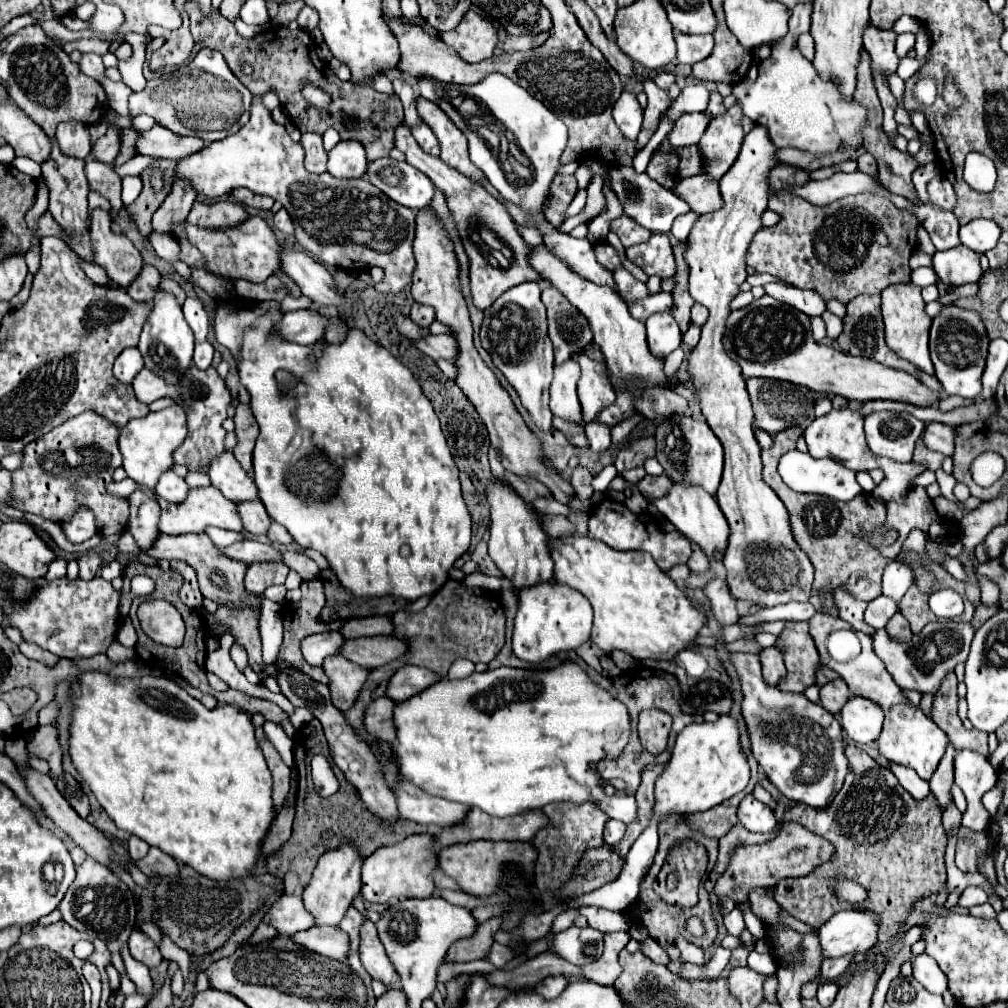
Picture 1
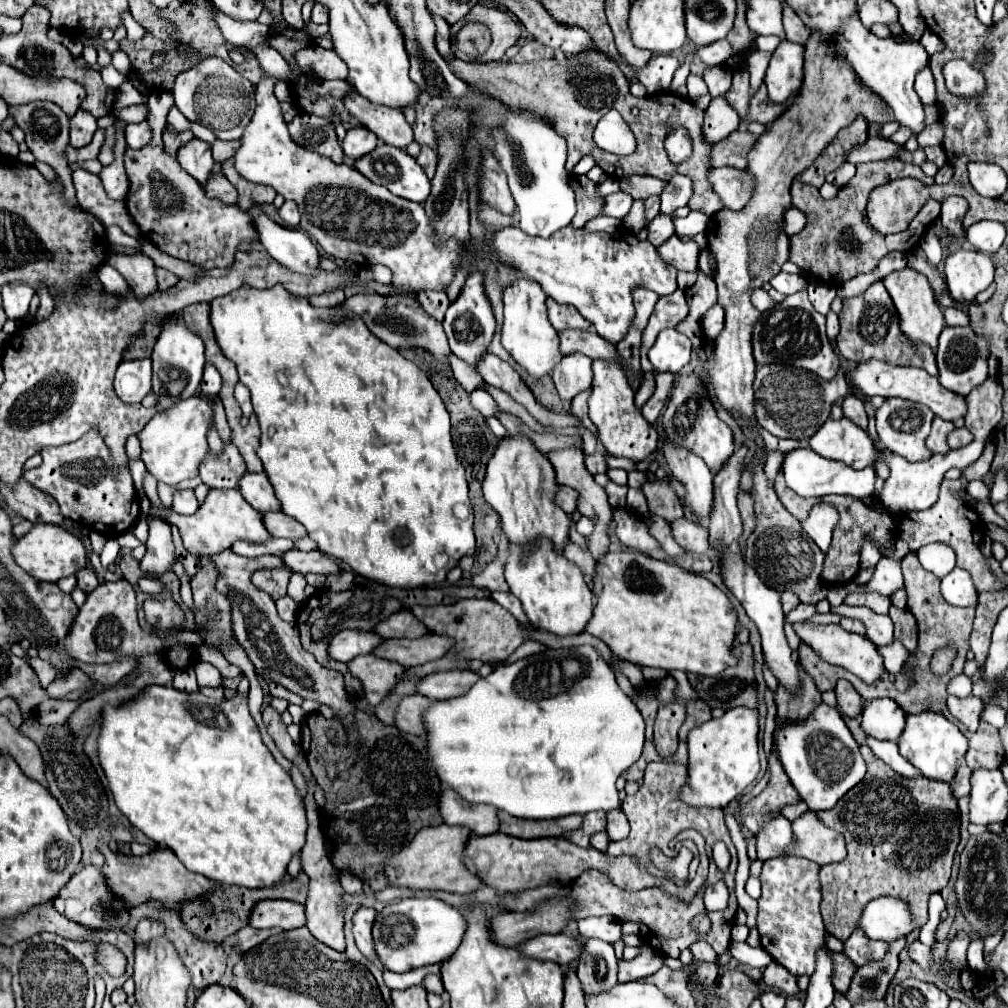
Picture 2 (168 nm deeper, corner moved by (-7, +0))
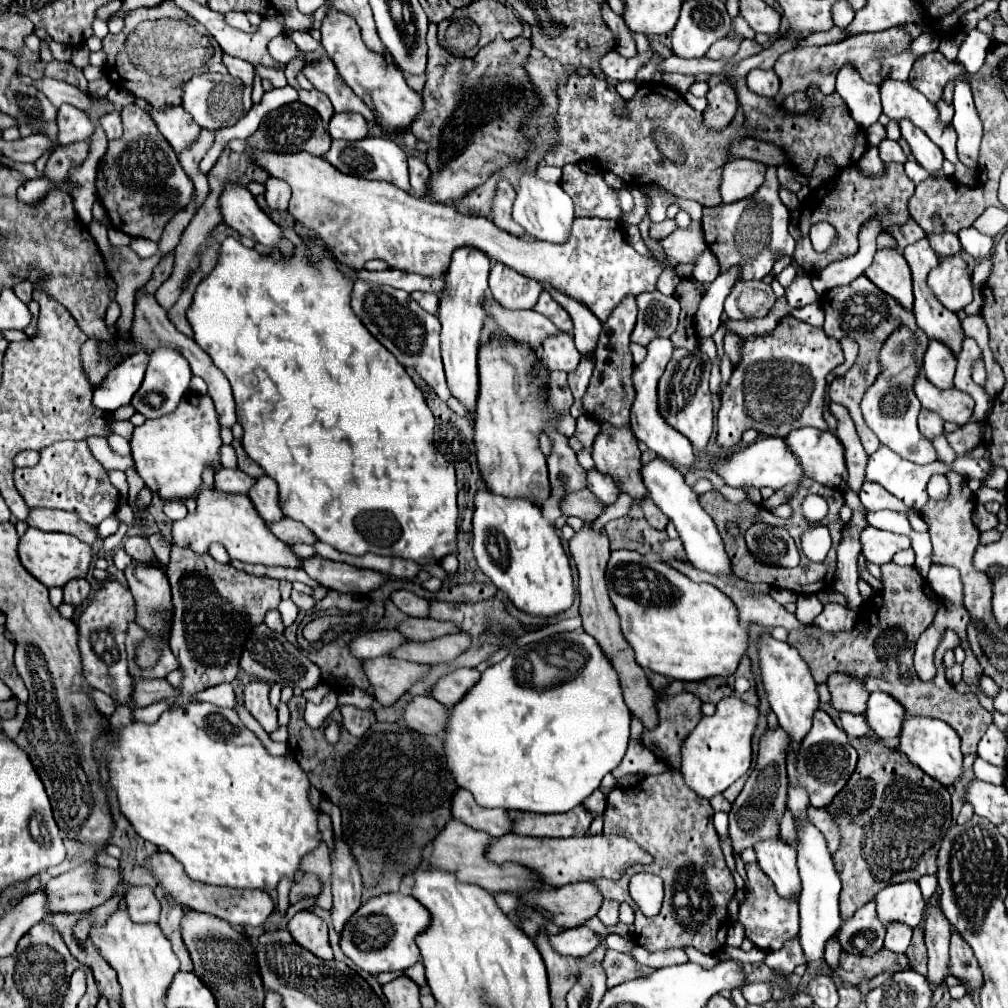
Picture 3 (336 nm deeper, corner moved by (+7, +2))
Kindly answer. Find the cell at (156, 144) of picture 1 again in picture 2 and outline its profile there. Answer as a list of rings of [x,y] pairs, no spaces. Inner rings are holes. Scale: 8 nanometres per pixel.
[[[146,121],[138,125],[126,125],[126,143],[130,149],[142,149],[150,145],[150,139],[152,139],[152,131]]]

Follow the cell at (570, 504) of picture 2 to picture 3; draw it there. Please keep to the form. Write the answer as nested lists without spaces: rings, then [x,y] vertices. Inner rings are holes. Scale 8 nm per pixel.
[[[582,489],[582,491],[576,491],[576,493],[568,493],[562,499],[560,509],[566,515],[574,515],[574,517],[586,521],[586,523],[592,523],[604,513],[606,507],[588,489]]]

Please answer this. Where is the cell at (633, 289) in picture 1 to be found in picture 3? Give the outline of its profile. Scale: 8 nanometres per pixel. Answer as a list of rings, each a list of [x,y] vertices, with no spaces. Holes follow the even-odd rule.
[[[626,297],[602,325],[598,349],[596,349],[596,367],[592,381],[584,395],[584,411],[586,417],[594,421],[606,421],[614,427],[630,425],[630,407],[634,401],[634,385],[632,385],[632,353],[630,353],[630,335],[636,325],[636,301],[634,297]]]

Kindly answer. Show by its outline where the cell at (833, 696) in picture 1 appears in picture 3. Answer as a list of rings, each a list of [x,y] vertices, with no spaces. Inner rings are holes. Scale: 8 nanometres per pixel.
[[[832,673],[828,679],[828,689],[832,693],[832,705],[838,711],[864,713],[870,693],[864,689],[864,683],[848,673]]]

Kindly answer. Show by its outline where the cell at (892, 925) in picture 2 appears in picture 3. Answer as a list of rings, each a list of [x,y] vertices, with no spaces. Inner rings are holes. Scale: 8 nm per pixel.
[[[918,881],[888,885],[874,899],[878,917],[884,925],[892,921],[902,921],[910,927],[916,927],[924,919],[926,901],[922,899]]]

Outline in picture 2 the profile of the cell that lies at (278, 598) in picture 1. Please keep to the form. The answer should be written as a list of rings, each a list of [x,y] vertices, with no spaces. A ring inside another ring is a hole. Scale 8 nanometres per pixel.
[[[284,595],[276,601],[278,613],[282,615],[284,621],[294,621],[296,619],[296,611],[298,611],[298,603],[294,599],[290,599],[290,595]]]

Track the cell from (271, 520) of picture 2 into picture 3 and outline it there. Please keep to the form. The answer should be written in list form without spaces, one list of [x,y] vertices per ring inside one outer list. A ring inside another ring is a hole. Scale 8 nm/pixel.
[[[284,519],[284,521],[278,521],[278,523],[268,523],[268,527],[272,529],[272,533],[288,543],[288,545],[294,545],[294,543],[308,543],[308,545],[314,545],[318,539],[316,535],[302,523],[294,521],[294,519]]]

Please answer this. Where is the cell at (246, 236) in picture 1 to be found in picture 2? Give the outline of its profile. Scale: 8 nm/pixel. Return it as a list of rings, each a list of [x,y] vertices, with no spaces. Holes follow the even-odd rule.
[[[156,91],[148,99],[148,123],[154,131],[150,147],[140,151],[126,149],[124,163],[130,179],[130,193],[126,197],[126,207],[140,227],[142,235],[148,237],[160,251],[170,257],[198,263],[204,269],[226,269],[234,263],[234,255],[240,243],[258,245],[258,231],[254,227],[254,217],[242,211],[238,205],[224,205],[218,199],[208,199],[204,189],[194,181],[174,157],[166,155],[162,149],[162,131],[166,125],[166,115],[174,99],[168,91]]]

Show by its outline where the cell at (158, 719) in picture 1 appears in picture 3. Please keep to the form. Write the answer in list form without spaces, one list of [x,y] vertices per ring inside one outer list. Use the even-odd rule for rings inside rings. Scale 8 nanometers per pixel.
[[[188,703],[186,707],[164,711],[154,725],[132,721],[114,737],[118,745],[108,747],[106,757],[110,783],[118,793],[122,813],[142,839],[172,853],[194,881],[274,891],[282,877],[294,881],[300,873],[302,857],[320,845],[320,811],[310,803],[308,775],[292,755],[270,755],[234,709]]]

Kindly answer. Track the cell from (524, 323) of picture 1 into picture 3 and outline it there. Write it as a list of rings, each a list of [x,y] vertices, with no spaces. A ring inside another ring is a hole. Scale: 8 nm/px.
[[[494,263],[490,269],[490,291],[506,309],[532,309],[542,289],[540,281],[524,277],[504,263]]]

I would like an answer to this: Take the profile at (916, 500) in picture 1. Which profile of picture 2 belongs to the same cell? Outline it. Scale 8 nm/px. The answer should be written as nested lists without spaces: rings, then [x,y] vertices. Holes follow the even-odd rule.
[[[944,479],[942,481],[942,487],[940,487],[940,495],[938,495],[938,501],[928,507],[926,511],[916,511],[916,513],[906,513],[898,525],[898,537],[908,543],[910,551],[918,551],[922,545],[928,545],[928,543],[946,543],[954,549],[956,553],[956,567],[962,567],[966,569],[972,579],[974,579],[974,587],[978,589],[978,593],[982,591],[1000,591],[1006,589],[1005,585],[1002,585],[986,567],[984,563],[984,557],[980,553],[980,539],[984,535],[984,527],[982,525],[976,525],[976,523],[982,523],[982,519],[978,517],[976,511],[972,511],[968,505],[964,505],[960,499],[954,497],[954,491],[960,491],[966,487],[966,479],[956,479],[956,481],[950,481],[950,479]]]

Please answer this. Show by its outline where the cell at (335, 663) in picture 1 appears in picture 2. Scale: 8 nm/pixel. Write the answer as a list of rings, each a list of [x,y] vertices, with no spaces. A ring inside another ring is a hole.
[[[368,653],[354,657],[348,663],[348,671],[362,683],[362,691],[368,705],[376,707],[382,701],[382,697],[396,685],[396,681],[404,673],[404,667]]]

